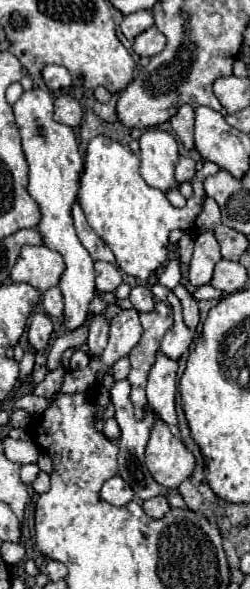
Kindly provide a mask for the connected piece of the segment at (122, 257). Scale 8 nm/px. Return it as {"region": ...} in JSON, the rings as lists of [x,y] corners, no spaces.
{"region":[[[95,137],[85,153],[83,173],[79,177],[77,201],[93,231],[113,251],[121,271],[139,279],[147,279],[167,261],[169,233],[173,229],[191,227],[197,215],[201,213],[203,201],[206,199],[203,181],[217,173],[219,169],[215,163],[205,162],[202,169],[191,179],[193,197],[188,199],[183,209],[177,209],[167,201],[163,191],[149,187],[141,179],[139,157],[129,147],[109,137]]]}

